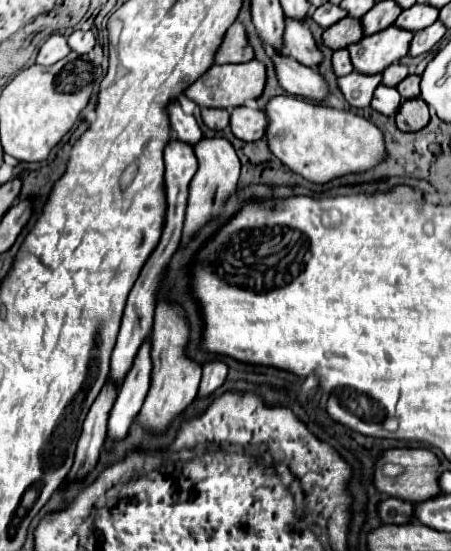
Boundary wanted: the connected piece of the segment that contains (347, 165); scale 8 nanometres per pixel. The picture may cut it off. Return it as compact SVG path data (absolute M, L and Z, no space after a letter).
M290 94L270 98L266 104L266 140L270 152L292 172L310 182L324 184L348 172L362 172L376 166L384 156L382 132L366 118L348 110L314 104Z

